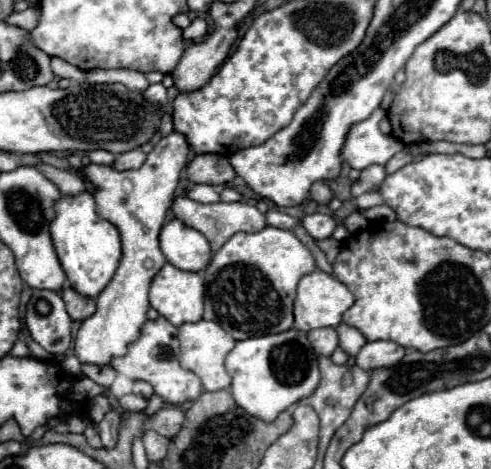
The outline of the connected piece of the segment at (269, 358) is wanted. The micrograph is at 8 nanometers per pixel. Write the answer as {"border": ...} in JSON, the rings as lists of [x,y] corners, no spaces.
{"border":[[[299,330],[239,340],[227,354],[225,368],[233,378],[231,394],[235,402],[261,420],[275,420],[279,412],[309,396],[315,390],[315,384],[319,384],[317,354],[313,352],[305,332]]]}

